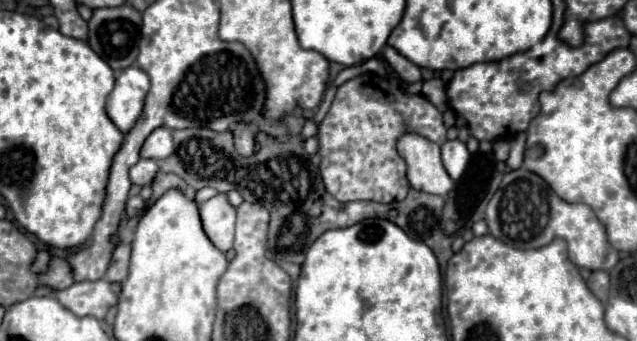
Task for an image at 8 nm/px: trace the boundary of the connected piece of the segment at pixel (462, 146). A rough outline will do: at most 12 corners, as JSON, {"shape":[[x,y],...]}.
{"shape":[[446,141],[442,163],[454,181],[462,177],[470,153],[466,143]]}

